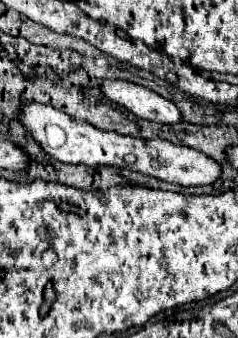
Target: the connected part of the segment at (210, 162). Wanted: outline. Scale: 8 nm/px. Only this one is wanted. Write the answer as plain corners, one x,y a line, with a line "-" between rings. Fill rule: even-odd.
25,103
21,107
19,121
25,125
29,133
33,133
33,139
45,149
45,153
49,153
61,163
87,165
87,167
121,167
121,169
139,171
143,175
149,175
167,183
177,183
183,187
211,185
221,177
221,165
215,159
203,155
201,151
175,145
167,139
145,141
129,135
101,131
85,121
71,119
69,115
65,115
63,111
57,111
51,105

